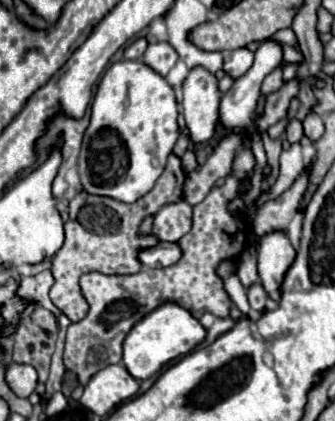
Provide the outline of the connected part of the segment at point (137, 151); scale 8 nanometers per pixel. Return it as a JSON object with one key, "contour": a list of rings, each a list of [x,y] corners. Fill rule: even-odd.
{"contour":[[[122,60],[104,72],[78,160],[78,174],[88,194],[136,202],[152,190],[180,136],[178,102],[166,82],[164,76],[140,60]]]}

